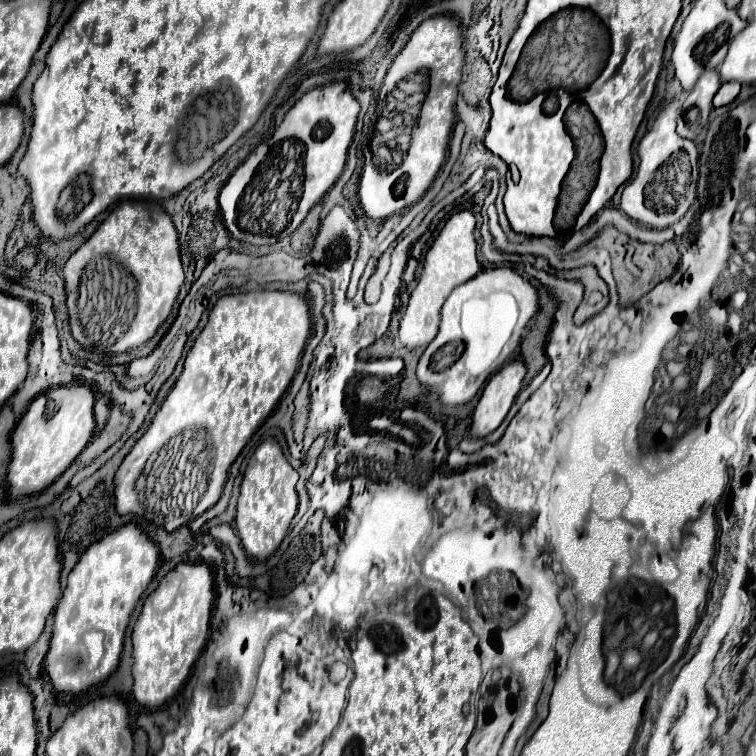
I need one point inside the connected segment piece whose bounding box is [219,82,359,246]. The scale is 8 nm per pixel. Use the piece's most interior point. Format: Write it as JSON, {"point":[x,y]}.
{"point":[267,197]}

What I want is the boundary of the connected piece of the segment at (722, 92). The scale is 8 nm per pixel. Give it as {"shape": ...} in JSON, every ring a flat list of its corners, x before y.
{"shape":[[725,82,725,84,719,88,719,92,715,94,715,98,713,98,713,106,719,108,719,106,727,106,727,104,731,104,731,102,737,98,739,90,741,90,741,84,739,84,739,82]]}

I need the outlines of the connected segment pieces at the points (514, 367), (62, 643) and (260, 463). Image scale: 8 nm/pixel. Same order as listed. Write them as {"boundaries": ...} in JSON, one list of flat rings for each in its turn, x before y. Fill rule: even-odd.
{"boundaries":[[[515,360,503,366,489,380,473,412,473,422,471,422,473,438,483,438,491,434,503,422,503,418,507,416,509,408,513,406,521,390,523,378,525,378,525,364,521,360]],[[133,522,91,544,79,558,75,568,69,572,67,586,55,608,51,646,43,662,57,692,85,692,87,688,107,680,117,670,131,612,155,576,157,564,157,546],[89,630,101,630,105,634,105,656,95,670,71,670,71,654,81,650,81,636]],[[267,438,249,458,249,464,241,482,241,494,237,500,235,530,239,532,241,546,251,558,267,560,283,542,299,504,297,492,295,492,297,478,299,478,297,470,287,462,275,438]]]}

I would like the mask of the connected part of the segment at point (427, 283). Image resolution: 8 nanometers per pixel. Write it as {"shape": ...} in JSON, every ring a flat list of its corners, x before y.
{"shape":[[461,210,447,220,441,234,431,244,429,252,425,254,421,278,419,278,415,290,411,292,407,312,401,320,399,340,403,346,407,346,407,348,429,346,429,342,437,336,439,310,441,310,443,302,447,300,447,296,453,292,455,286,471,280,481,270,479,260,477,260,477,244,475,244,473,230,475,230,475,216,469,210]]}

